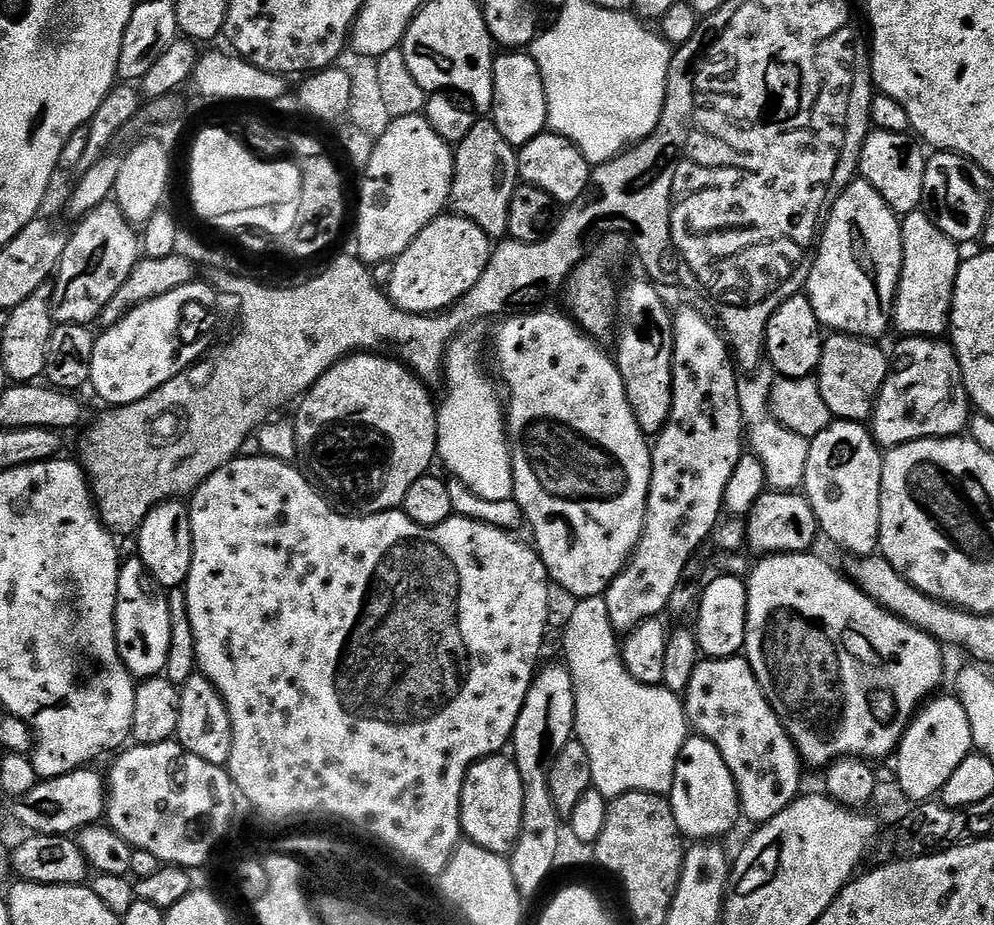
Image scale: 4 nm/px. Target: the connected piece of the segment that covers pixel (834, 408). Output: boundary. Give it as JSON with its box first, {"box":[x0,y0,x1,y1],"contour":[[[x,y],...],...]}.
{"box":[818,334,890,421],"contour":[[[832,334],[825,339],[818,369],[818,383],[822,399],[835,419],[871,421],[876,411],[876,399],[880,397],[890,367],[889,353],[884,353],[880,346],[871,340],[843,334]]]}

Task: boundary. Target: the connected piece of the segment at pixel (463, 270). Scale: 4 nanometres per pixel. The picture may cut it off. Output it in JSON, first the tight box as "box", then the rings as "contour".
{"box":[386,214,493,316],"contour":[[[455,214],[438,215],[424,227],[422,234],[418,234],[418,238],[414,238],[414,242],[410,242],[407,250],[396,257],[393,278],[386,287],[388,297],[394,302],[394,306],[410,314],[419,316],[439,314],[451,308],[457,300],[462,299],[476,285],[478,278],[482,278],[482,270],[486,270],[490,262],[493,247],[492,237],[486,235],[482,226],[474,226],[470,218]]]}

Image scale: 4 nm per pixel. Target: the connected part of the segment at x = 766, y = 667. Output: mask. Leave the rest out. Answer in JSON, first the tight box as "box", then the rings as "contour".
{"box":[743,552,944,769],"contour":[[[782,552],[757,559],[752,573],[746,576],[748,585],[748,621],[746,622],[746,638],[744,639],[743,655],[758,678],[758,686],[762,686],[762,694],[770,702],[770,706],[784,723],[789,738],[794,742],[796,751],[800,753],[801,761],[812,768],[827,769],[835,760],[859,758],[865,762],[877,762],[883,756],[891,757],[900,747],[900,740],[905,730],[912,722],[918,709],[937,691],[936,688],[944,680],[944,656],[939,640],[928,636],[912,624],[907,624],[899,616],[877,604],[871,596],[861,590],[859,584],[853,582],[847,575],[835,572],[824,560],[819,560],[816,554],[806,552]]]}

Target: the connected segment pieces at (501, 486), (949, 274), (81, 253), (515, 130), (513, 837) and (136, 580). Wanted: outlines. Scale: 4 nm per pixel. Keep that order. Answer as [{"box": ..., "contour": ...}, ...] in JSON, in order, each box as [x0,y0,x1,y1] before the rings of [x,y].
[{"box":[434,338,513,502],"contour":[[[457,338],[448,346],[448,352],[444,355],[443,383],[448,383],[448,393],[438,404],[436,414],[436,435],[434,437],[438,456],[444,459],[446,467],[452,471],[451,475],[460,480],[478,498],[486,498],[490,502],[502,502],[513,499],[512,495],[512,450],[508,442],[506,431],[506,408],[502,403],[502,392],[497,381],[484,373],[480,365],[480,356],[472,344],[467,344],[464,338]]]},{"box":[892,210,962,337],"contour":[[[923,210],[903,213],[900,237],[902,270],[896,287],[896,300],[892,303],[895,331],[900,331],[904,336],[943,337],[949,331],[952,319],[954,286],[962,263],[961,249],[955,240],[938,230],[938,226]]]},{"box":[52,202,142,325],"contour":[[[109,202],[99,204],[90,214],[86,214],[79,221],[76,229],[71,229],[68,245],[60,259],[60,266],[54,273],[54,287],[52,290],[52,318],[59,324],[91,325],[99,321],[102,310],[114,294],[130,278],[130,270],[134,270],[136,263],[142,258],[142,240],[137,229],[128,221],[126,214],[115,204]]]},{"box":[490,50,549,148],"contour":[[[512,50],[500,55],[493,59],[494,98],[490,118],[502,138],[512,147],[519,148],[540,136],[549,125],[545,83],[531,53]]]},{"box":[460,754,524,857],"contour":[[[497,754],[472,765],[460,795],[460,830],[471,843],[507,857],[520,837],[523,813],[524,783],[515,759]]]},{"box":[116,558,170,678],"contour":[[[139,558],[125,559],[118,574],[116,641],[122,662],[133,678],[156,678],[163,673],[170,654],[168,592],[148,572]]]}]

